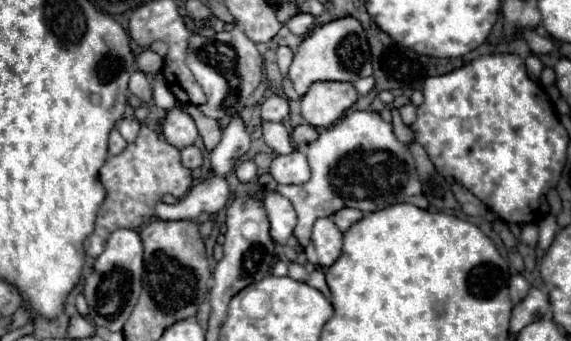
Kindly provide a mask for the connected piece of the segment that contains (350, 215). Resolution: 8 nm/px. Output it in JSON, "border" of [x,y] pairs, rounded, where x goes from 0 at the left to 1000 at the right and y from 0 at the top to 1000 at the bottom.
{"border":[[[595,613],[592,625],[585,625],[585,654],[592,660],[595,677],[613,672],[613,660],[627,654],[634,642],[634,619],[630,613]]]}

